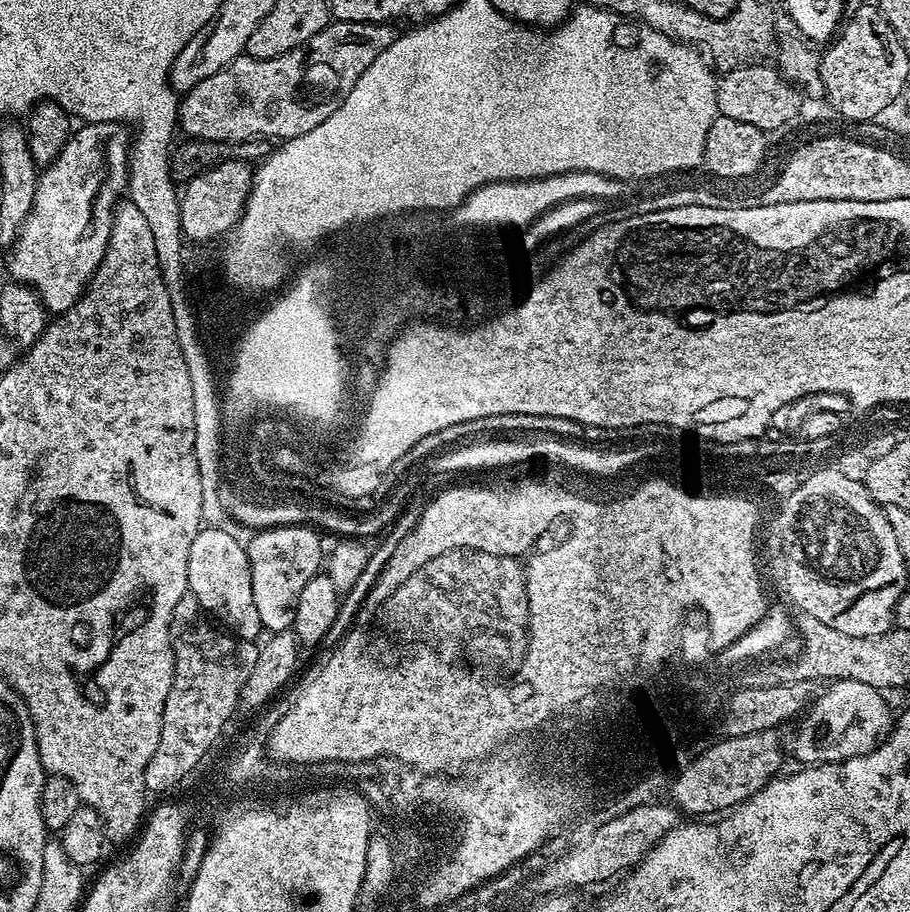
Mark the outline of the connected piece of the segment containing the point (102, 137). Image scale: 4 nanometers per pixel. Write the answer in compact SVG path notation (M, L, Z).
M81 123L71 133L61 148L61 152L53 158L36 177L34 202L30 206L30 214L26 214L26 222L15 233L16 245L12 248L12 257L8 260L8 272L13 281L27 284L40 295L45 309L49 313L59 314L70 310L88 286L88 281L96 273L96 268L104 261L104 251L108 245L109 233L100 232L92 211L96 208L96 195L100 192L100 183L104 180L104 163L112 156L112 164L123 169L130 156L130 132L127 127L115 124Z

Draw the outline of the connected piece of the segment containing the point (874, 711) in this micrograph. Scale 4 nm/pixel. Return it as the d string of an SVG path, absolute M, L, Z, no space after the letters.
M848 678L833 679L826 687L797 721L798 738L792 734L779 735L781 751L794 757L798 764L840 763L864 756L892 731L894 714L877 688Z

